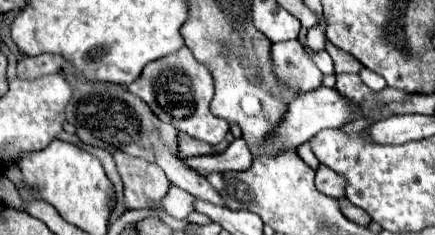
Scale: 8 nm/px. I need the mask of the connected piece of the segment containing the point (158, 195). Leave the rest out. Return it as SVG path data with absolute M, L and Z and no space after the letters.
M114 153L114 161L124 181L126 210L152 209L158 201L166 197L170 181L156 163L126 153Z

